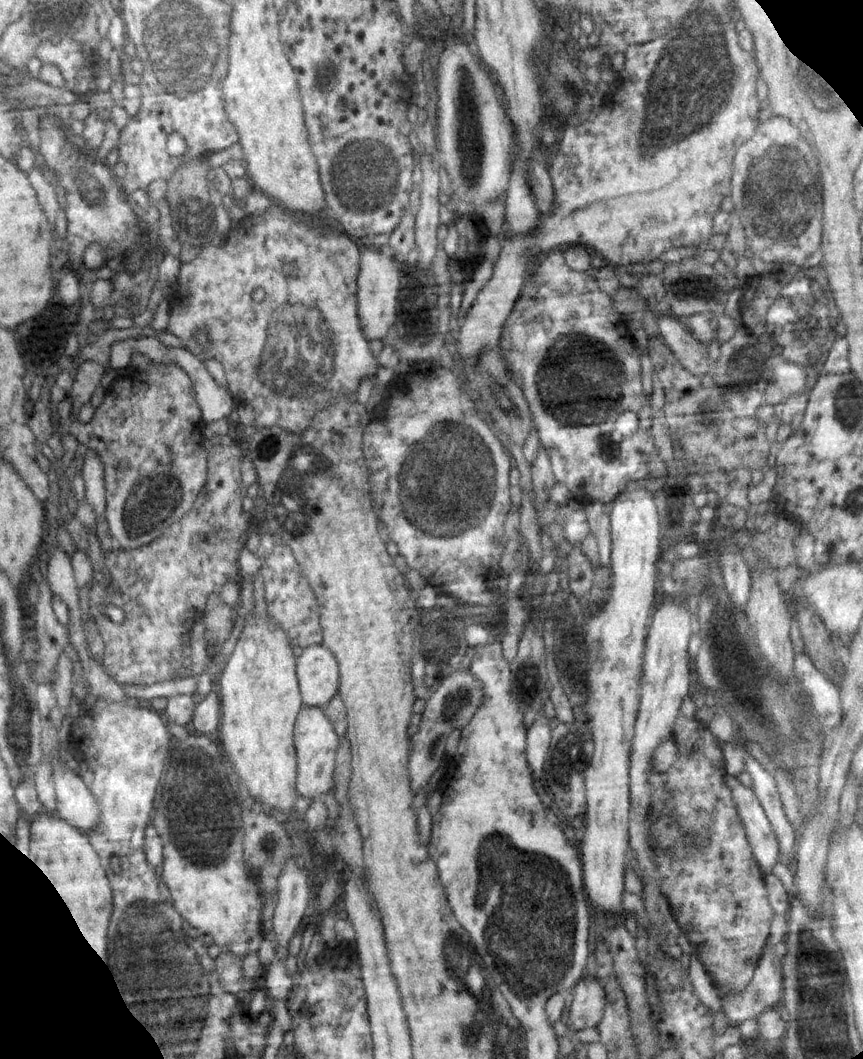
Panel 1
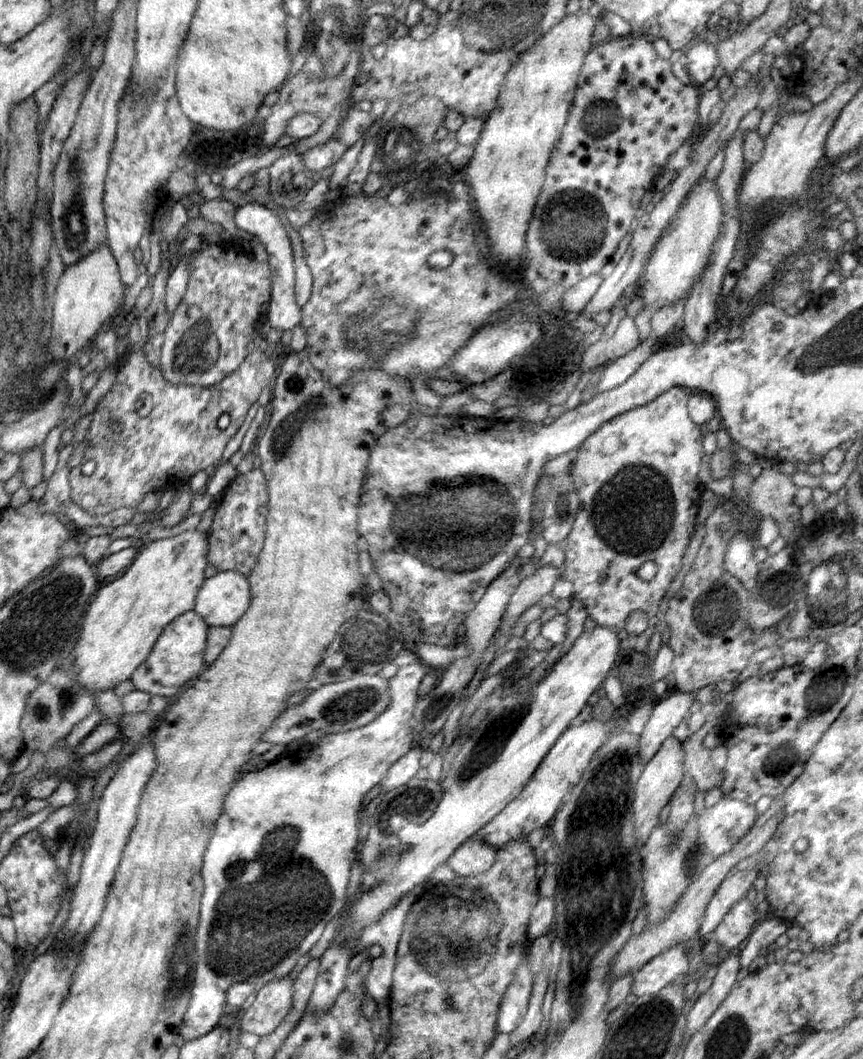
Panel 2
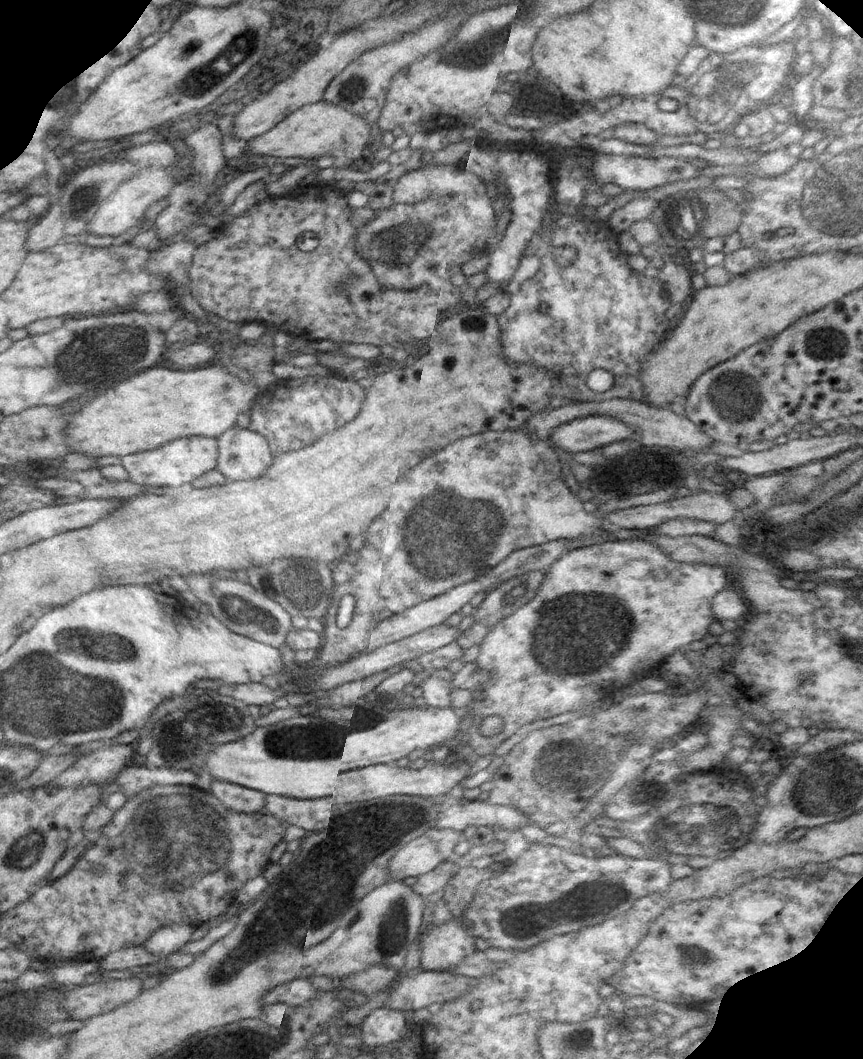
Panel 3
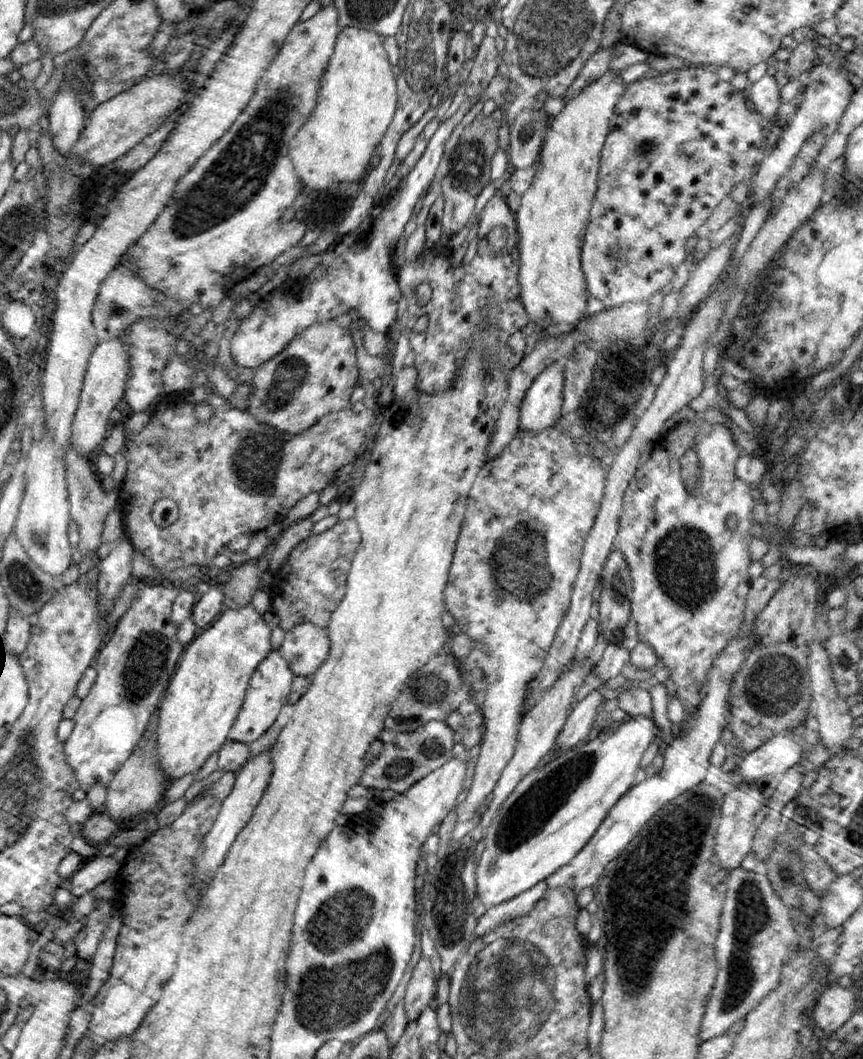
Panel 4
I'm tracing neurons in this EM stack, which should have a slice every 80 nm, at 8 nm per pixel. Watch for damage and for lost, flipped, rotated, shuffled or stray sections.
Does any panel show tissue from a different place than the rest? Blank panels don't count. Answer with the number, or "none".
none

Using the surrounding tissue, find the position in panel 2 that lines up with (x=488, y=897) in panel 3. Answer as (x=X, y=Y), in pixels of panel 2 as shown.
(x=743, y=758)

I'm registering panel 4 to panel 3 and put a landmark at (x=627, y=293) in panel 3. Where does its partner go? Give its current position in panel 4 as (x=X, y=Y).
(x=480, y=263)

